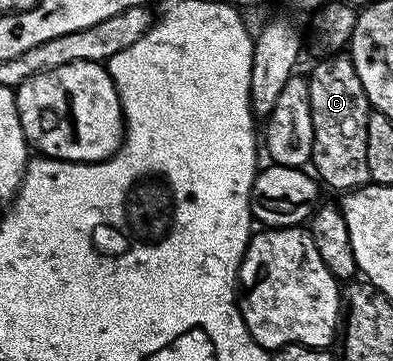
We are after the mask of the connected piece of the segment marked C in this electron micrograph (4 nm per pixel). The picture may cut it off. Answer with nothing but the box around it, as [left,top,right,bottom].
[307,52,371,189]

